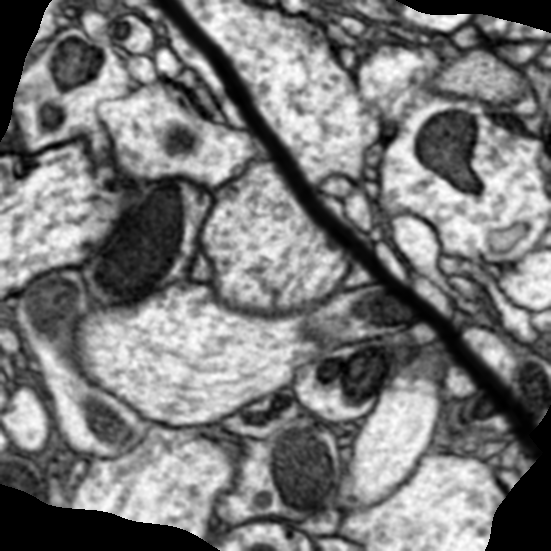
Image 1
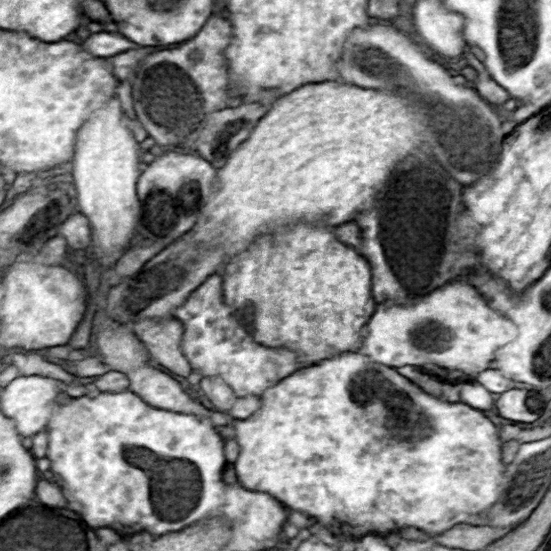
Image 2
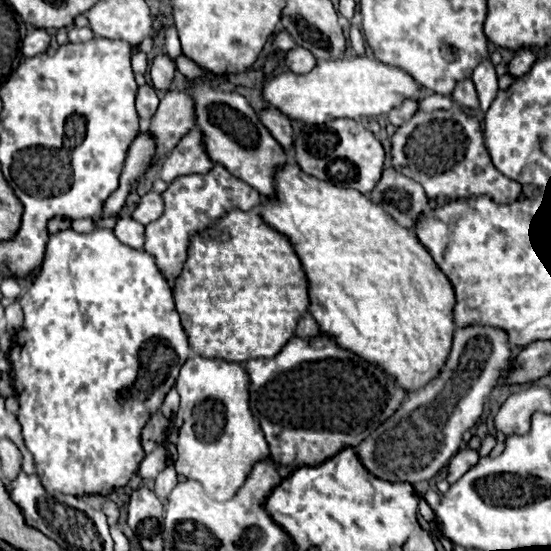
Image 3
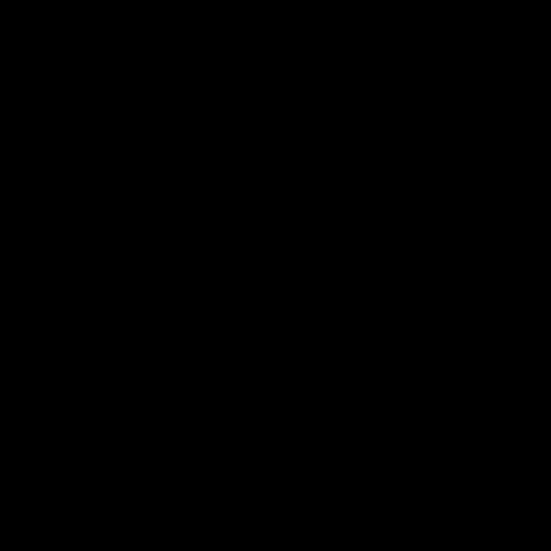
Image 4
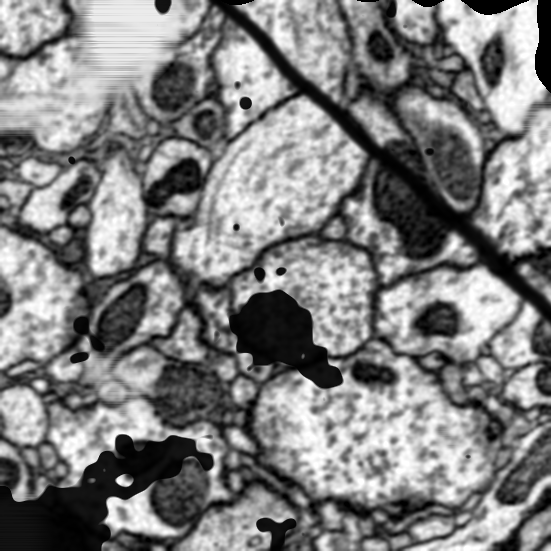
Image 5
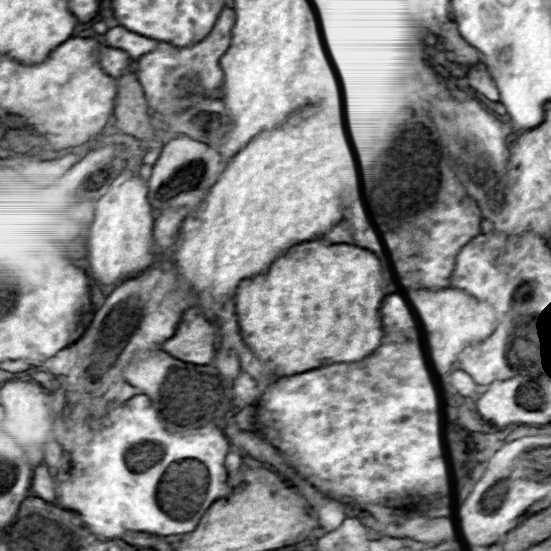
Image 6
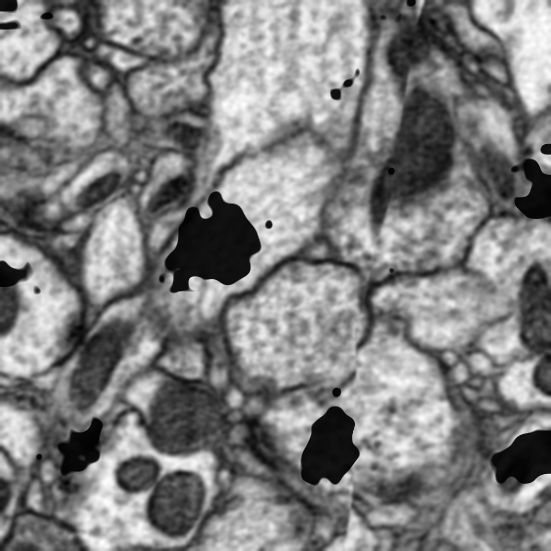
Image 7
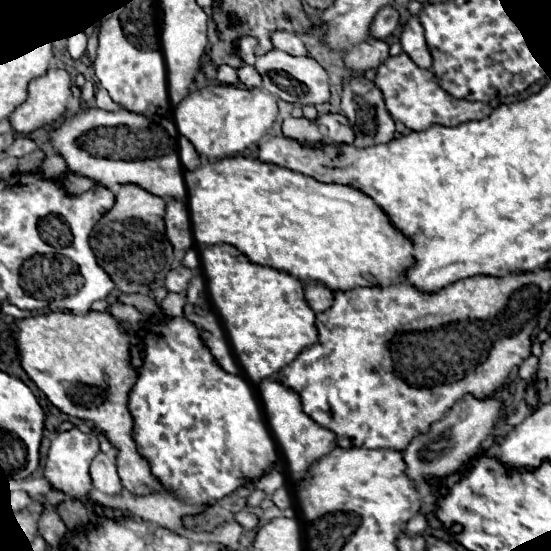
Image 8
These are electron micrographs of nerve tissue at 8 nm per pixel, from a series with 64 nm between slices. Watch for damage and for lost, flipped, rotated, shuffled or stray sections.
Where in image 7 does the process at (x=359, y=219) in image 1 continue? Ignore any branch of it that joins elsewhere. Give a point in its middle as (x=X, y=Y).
(x=219, y=373)

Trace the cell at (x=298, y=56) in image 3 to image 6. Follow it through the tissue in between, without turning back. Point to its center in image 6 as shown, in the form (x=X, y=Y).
(x=84, y=213)

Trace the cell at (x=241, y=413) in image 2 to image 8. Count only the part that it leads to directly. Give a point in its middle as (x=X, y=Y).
(x=177, y=281)

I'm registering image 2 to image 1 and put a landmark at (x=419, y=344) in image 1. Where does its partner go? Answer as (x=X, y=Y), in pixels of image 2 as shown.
(x=126, y=255)

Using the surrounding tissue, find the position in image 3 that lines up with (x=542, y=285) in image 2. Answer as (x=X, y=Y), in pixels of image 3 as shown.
(x=264, y=527)

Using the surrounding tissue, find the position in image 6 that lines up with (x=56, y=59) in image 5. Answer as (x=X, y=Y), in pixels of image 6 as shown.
(x=64, y=61)

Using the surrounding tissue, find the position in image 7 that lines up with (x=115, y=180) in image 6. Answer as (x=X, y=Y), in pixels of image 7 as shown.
(x=107, y=195)

